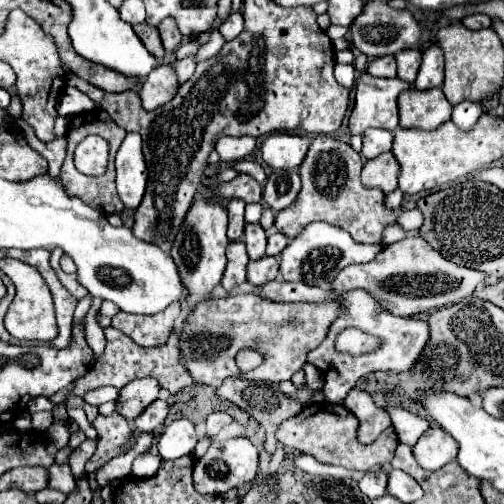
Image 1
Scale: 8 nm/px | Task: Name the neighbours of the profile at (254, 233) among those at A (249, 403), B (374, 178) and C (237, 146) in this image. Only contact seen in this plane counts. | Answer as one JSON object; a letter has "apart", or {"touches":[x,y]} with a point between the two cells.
{"A":"apart","B":"apart","C":"apart"}

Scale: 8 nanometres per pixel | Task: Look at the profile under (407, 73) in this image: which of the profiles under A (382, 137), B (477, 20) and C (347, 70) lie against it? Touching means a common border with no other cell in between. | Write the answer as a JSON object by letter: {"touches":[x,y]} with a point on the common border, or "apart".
{"A":"apart","B":"apart","C":"apart"}

